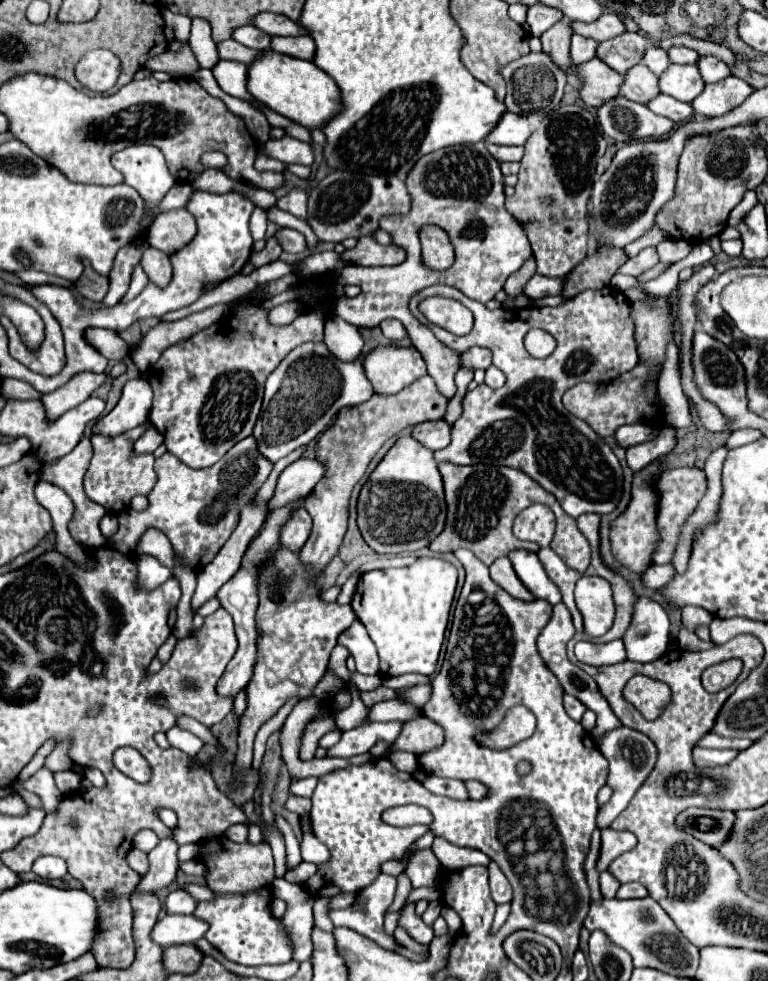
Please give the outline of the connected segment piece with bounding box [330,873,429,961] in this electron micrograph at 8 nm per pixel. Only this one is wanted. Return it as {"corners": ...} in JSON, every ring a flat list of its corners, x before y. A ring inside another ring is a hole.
{"corners":[[380,873,378,879,376,879,372,885,368,885,366,889,362,889,362,891,358,893,358,899,356,899,356,903,354,903,352,907,340,909,340,911,332,911,332,913,330,913,330,919,332,919,334,927,352,929,352,931,356,931,356,933,360,933,360,935,376,941,376,943,378,943,380,947,384,947,384,949,396,951,396,953,413,961,424,961,429,957,429,953,412,953,397,941,394,941,394,937,388,937,388,935,384,933,384,913,386,913,386,909,390,907,392,899,394,899,394,891,396,891,396,877,386,875,386,873],[396,947,398,947,398,949,396,949]]}

